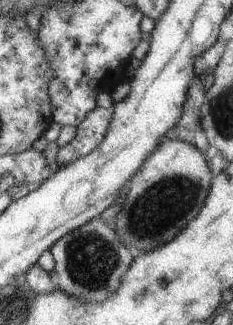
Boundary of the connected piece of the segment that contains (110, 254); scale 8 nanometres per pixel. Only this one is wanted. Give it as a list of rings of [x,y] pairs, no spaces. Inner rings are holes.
[[[93,218],[85,226],[60,237],[48,249],[55,262],[53,283],[82,302],[102,302],[111,295],[134,258],[115,229],[113,224]]]

